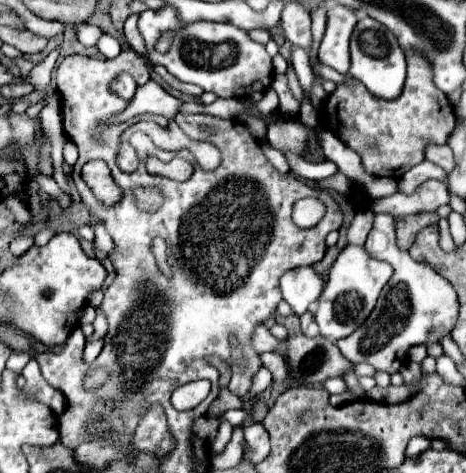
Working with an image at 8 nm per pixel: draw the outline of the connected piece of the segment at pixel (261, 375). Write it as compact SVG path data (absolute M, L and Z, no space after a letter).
M262 367L256 375L254 375L254 381L252 381L252 387L250 387L250 393L252 395L260 395L264 389L268 389L272 383L272 375L266 367Z

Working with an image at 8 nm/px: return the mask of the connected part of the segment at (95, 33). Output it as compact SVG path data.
M74 27L74 35L84 47L94 47L102 31L98 27Z

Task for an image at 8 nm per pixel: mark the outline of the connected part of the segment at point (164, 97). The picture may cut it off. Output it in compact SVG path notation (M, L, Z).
M148 81L146 85L138 87L134 99L128 103L128 107L122 113L112 115L106 123L122 123L132 119L134 115L142 115L142 113L158 113L168 119L168 125L174 127L174 117L180 111L182 101L172 97L170 93L166 93L156 81Z

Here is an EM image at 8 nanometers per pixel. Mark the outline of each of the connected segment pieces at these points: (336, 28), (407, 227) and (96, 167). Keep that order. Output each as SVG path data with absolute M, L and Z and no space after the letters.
M334 5L328 9L326 33L318 51L318 59L322 65L328 65L338 73L348 73L348 67L350 67L348 43L356 23L358 23L358 17L352 7Z
M422 213L422 215L406 215L396 223L396 235L398 235L398 247L402 247L404 251L410 249L410 245L414 243L416 235L438 221L436 213Z
M90 161L82 169L82 179L90 187L90 191L96 195L96 199L104 205L110 207L122 199L120 187L114 183L110 169L104 161Z

